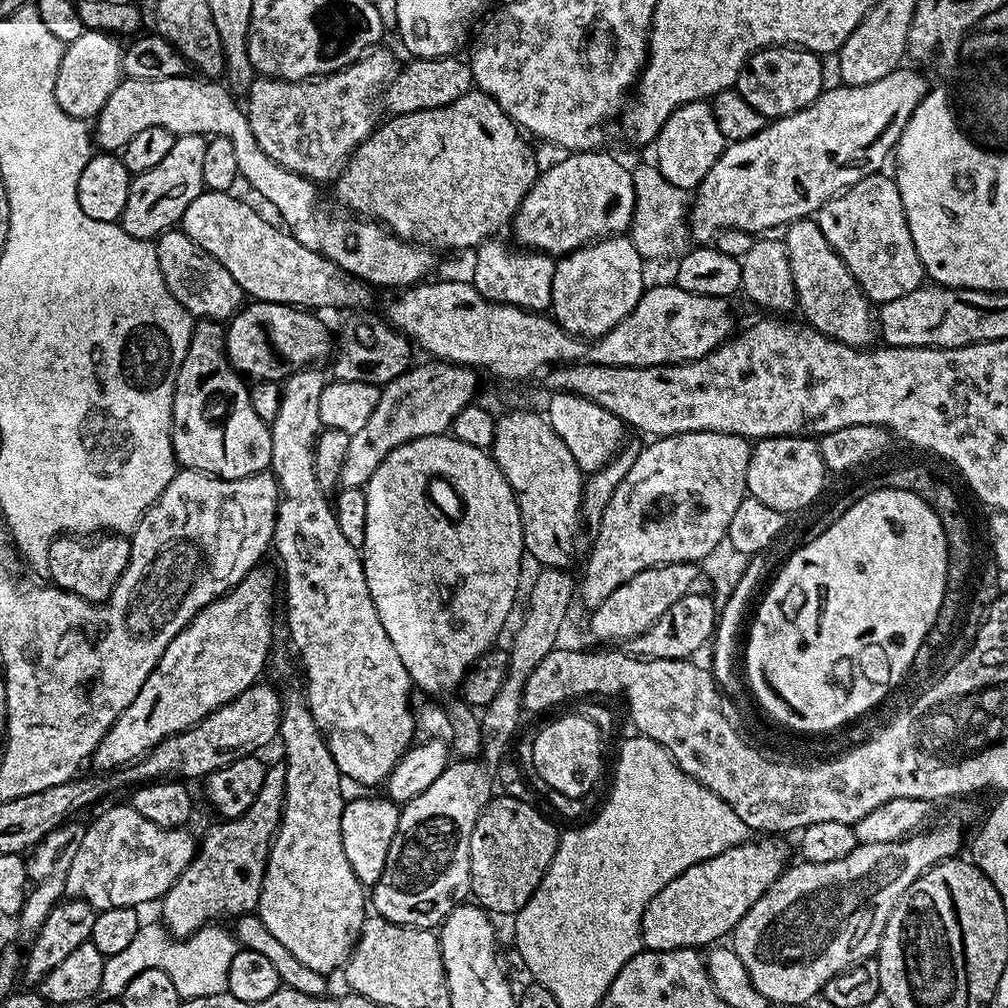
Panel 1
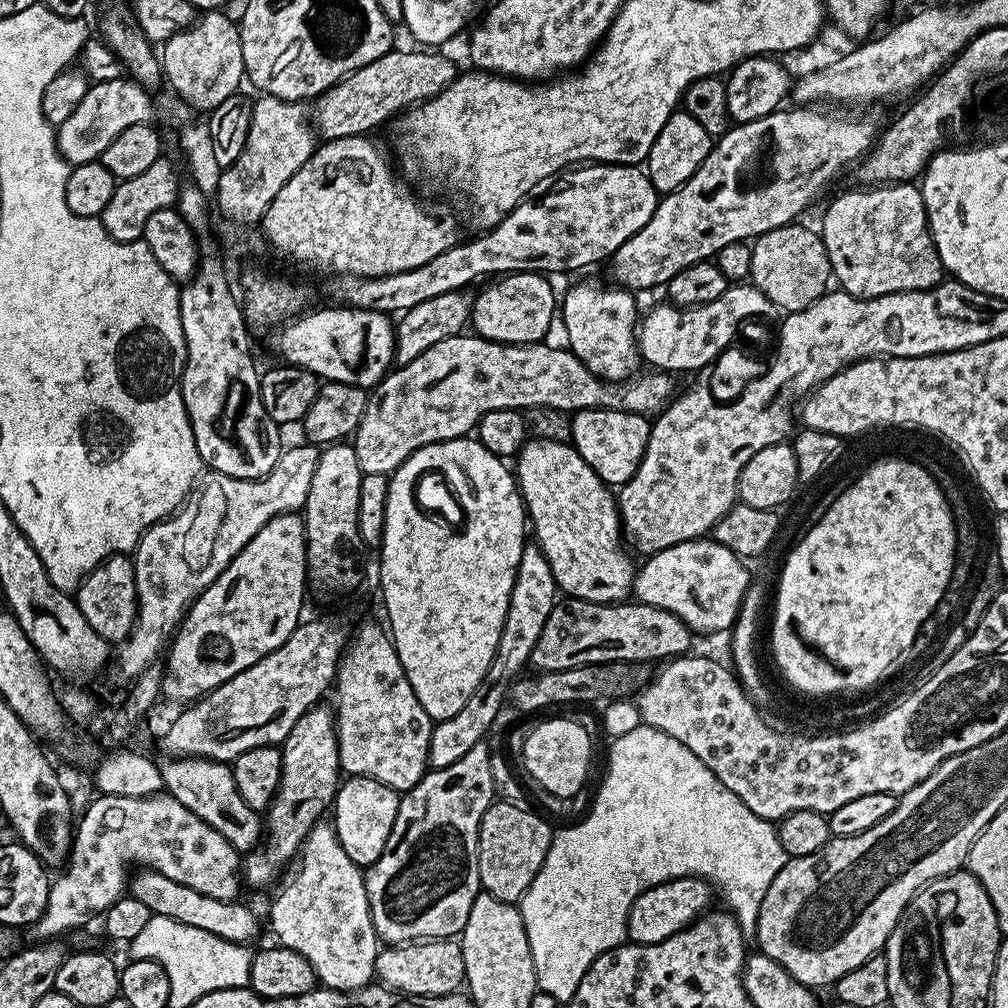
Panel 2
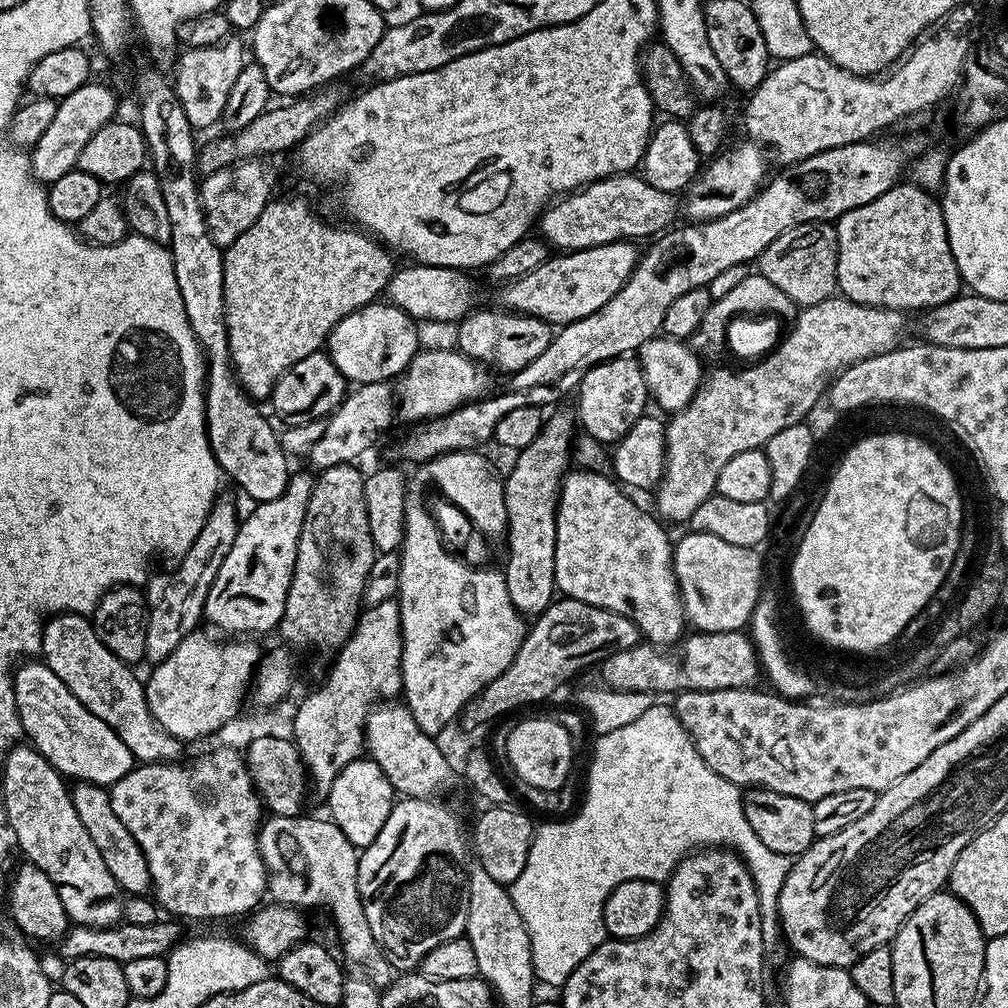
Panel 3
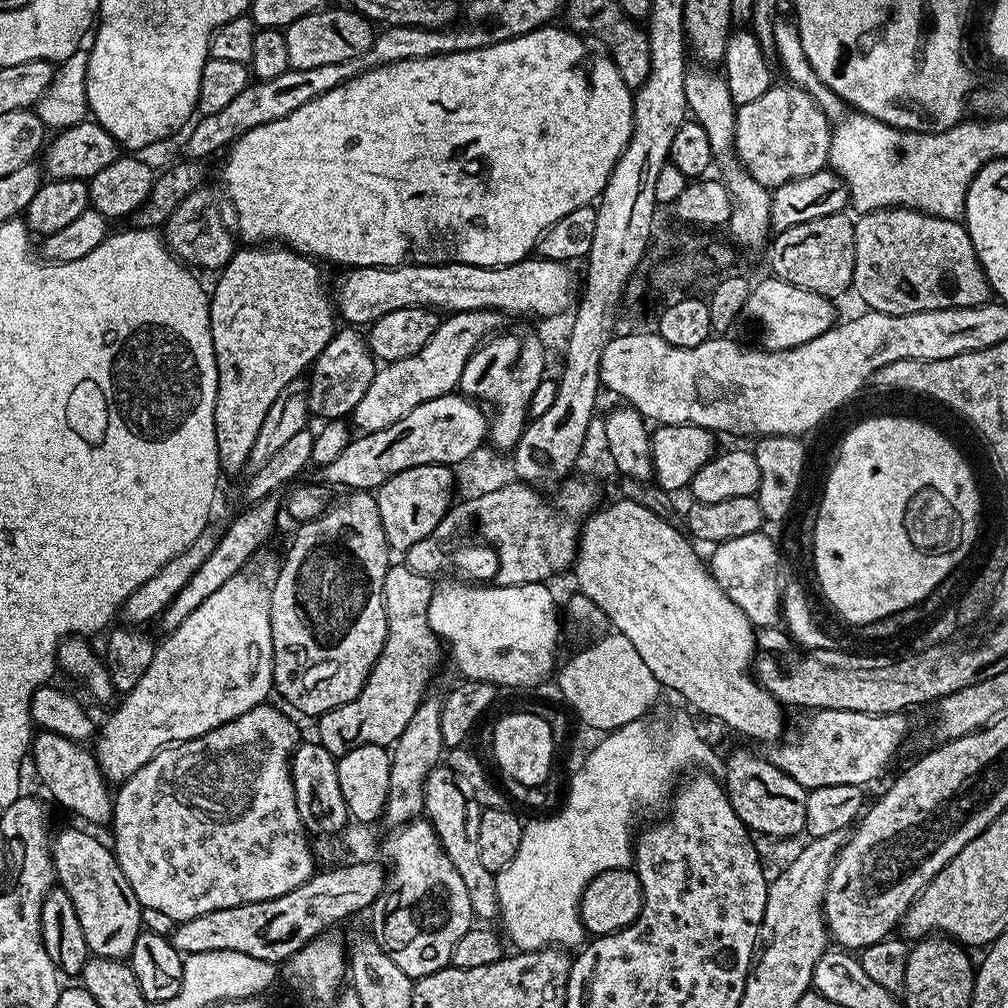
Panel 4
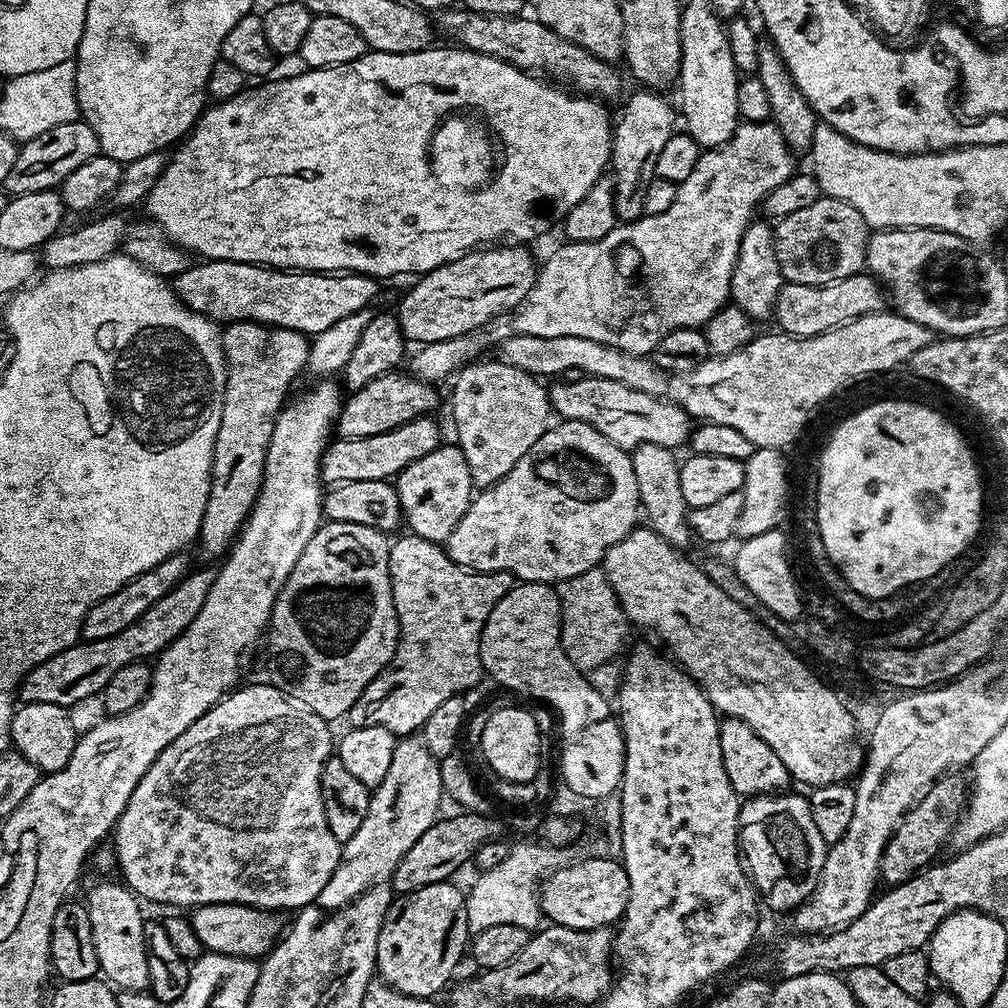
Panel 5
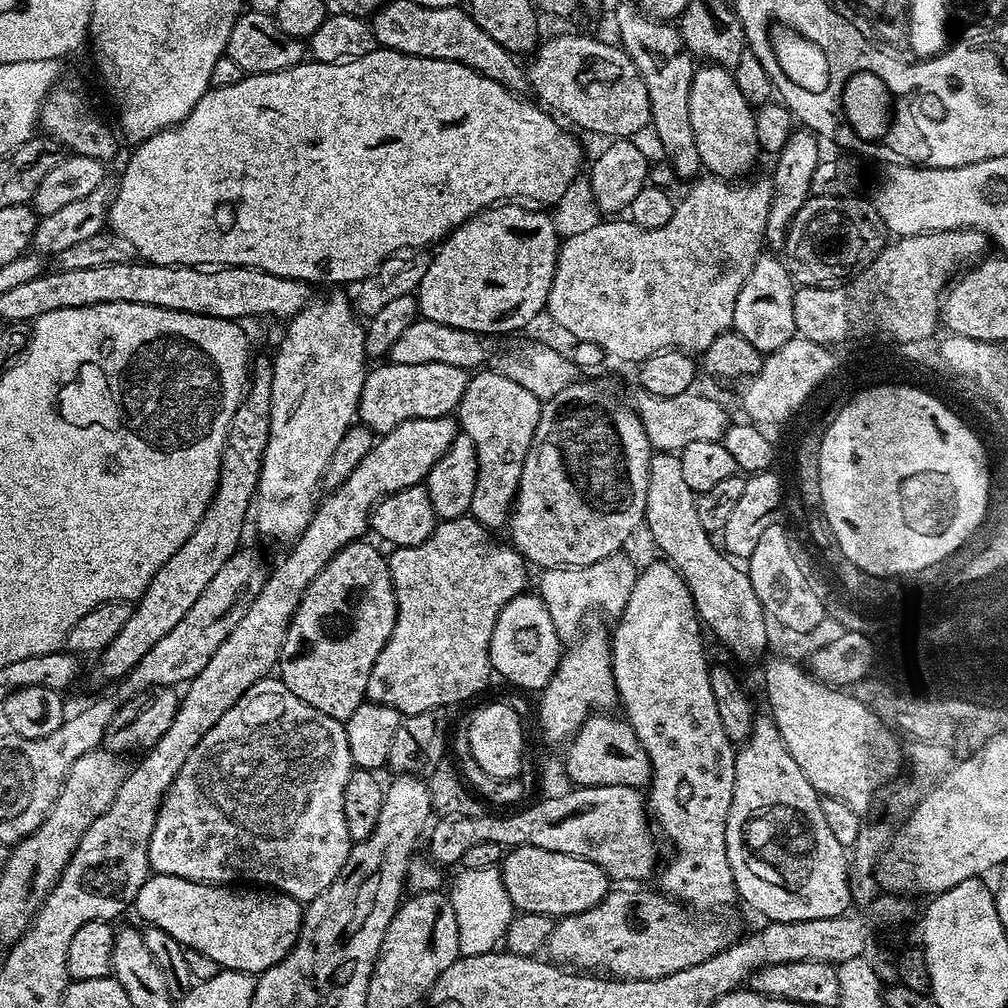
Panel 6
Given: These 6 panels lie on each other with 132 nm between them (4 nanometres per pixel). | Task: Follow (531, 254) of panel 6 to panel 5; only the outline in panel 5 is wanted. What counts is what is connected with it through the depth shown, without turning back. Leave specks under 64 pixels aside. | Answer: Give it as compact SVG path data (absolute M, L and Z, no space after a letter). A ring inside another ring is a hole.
M481 246L465 253L464 256L459 256L449 264L439 264L434 270L423 273L417 279L420 281L400 300L398 319L400 329L404 331L405 341L417 340L415 343L423 346L453 340L483 329L493 320L499 320L501 316L513 312L523 302L526 294L530 294L534 286L537 271L537 262L532 259L529 249L524 246Z

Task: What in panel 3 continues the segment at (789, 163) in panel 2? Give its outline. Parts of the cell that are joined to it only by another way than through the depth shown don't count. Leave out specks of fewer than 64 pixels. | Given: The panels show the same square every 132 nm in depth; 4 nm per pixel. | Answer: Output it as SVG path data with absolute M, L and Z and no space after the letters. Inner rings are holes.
M755 142L743 143L711 157L701 167L696 179L688 185L682 196L682 212L683 215L684 212L688 215L689 221L717 220L719 216L730 214L750 202L760 191L766 180L764 171L768 168L767 162L764 161L765 149ZM615 240L609 244L583 248L577 252L549 255L548 259L542 262L542 266L530 270L530 274L519 276L516 280L499 285L499 307L509 312L522 312L525 316L533 316L553 326L563 326L578 318L586 318L590 314L594 314L594 310L602 310L602 306L606 306L606 302L610 302L610 298L614 298L614 294L618 294L618 290L622 290L622 286L636 268L638 259L636 246L631 240Z

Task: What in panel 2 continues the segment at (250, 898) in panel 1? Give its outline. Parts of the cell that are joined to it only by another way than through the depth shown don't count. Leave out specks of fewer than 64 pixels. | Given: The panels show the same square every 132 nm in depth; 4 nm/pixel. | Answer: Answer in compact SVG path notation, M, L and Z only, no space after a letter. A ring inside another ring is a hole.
M313 706L309 712L302 714L298 722L294 722L294 730L284 739L280 753L280 785L276 787L276 795L266 809L266 831L263 833L259 845L247 853L242 860L242 880L252 888L264 888L284 868L288 859L299 853L300 846L310 830L321 823L324 811L333 807L336 790L342 780L342 769L338 758L336 742L336 725L334 712L331 707Z

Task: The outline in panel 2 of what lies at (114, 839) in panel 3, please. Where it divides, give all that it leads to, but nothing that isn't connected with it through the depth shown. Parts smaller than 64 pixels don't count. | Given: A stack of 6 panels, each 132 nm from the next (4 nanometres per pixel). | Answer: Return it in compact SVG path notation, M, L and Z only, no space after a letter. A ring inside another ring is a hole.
M141 869L131 877L128 884L129 895L143 902L153 915L174 918L174 922L182 922L186 926L198 926L198 930L210 930L210 934L218 934L218 938L226 938L226 942L251 945L251 940L260 932L260 924L256 916L236 900L219 900L206 898L206 894L198 894L198 890L190 890L190 886L182 886L158 874L152 869Z

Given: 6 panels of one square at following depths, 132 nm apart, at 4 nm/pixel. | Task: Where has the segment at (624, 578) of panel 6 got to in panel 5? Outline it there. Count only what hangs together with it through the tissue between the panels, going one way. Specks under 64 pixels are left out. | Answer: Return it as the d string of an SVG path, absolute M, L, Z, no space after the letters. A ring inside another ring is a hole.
M591 568L585 574L561 581L556 589L560 600L560 647L571 664L580 671L591 672L615 659L630 625L603 569Z

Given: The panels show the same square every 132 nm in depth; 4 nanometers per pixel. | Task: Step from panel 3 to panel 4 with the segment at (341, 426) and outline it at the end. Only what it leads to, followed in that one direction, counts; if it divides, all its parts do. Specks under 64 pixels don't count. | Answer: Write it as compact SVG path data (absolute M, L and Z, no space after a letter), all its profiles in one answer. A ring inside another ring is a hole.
M489 308L445 315L418 354L410 354L410 358L377 367L370 390L362 394L362 402L358 402L352 411L351 427L360 434L386 430L386 426L394 426L398 418L406 418L414 406L422 406L422 402L427 400L455 393L466 362L486 338L497 335L505 327L504 320L501 313Z

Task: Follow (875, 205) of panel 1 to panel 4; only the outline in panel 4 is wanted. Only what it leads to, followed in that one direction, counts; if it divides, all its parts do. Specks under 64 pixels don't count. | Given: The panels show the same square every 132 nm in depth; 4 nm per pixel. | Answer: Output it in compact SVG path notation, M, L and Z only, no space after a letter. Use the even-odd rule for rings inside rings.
M875 208L855 217L852 237L852 288L860 295L865 309L886 314L914 314L922 310L969 308L989 303L988 280L976 258L968 229L960 220L943 220L941 216L916 212L913 208Z

